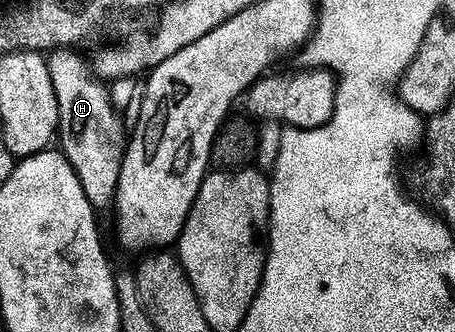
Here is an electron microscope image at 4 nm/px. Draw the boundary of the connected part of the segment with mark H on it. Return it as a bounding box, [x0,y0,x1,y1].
[48,49,127,209]

